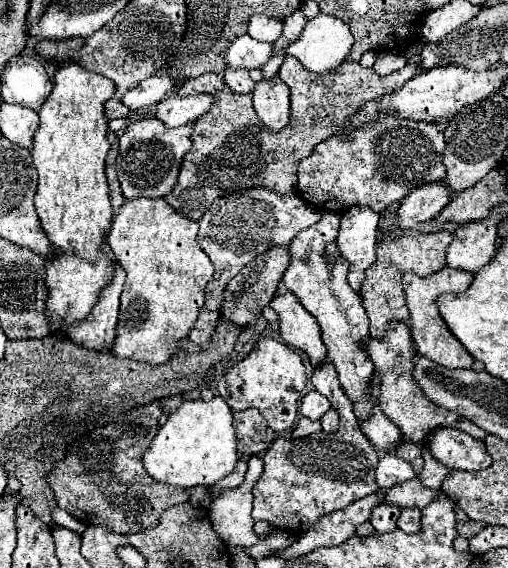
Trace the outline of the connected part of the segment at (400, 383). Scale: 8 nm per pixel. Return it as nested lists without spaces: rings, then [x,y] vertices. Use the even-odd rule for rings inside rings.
[[[390,321],[386,335],[382,339],[374,339],[368,337],[364,339],[362,349],[366,351],[368,359],[374,363],[374,375],[380,379],[380,411],[398,425],[398,429],[404,433],[404,437],[412,443],[416,443],[422,449],[422,457],[424,459],[434,459],[428,451],[428,447],[424,445],[426,437],[438,429],[438,427],[454,427],[454,429],[464,429],[464,433],[472,435],[472,437],[480,437],[484,439],[488,433],[484,429],[480,429],[478,425],[474,425],[472,421],[468,421],[466,417],[460,417],[458,413],[446,411],[436,407],[434,403],[430,403],[414,385],[412,381],[412,355],[414,355],[414,343],[410,337],[410,329],[406,323],[402,321]]]

